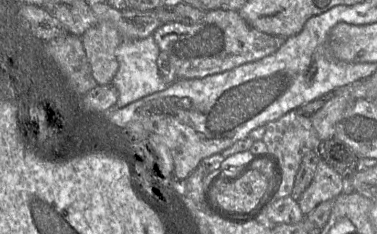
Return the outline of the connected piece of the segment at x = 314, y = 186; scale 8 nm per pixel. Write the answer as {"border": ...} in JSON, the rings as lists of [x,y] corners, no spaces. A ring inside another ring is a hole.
{"border":[[[320,159],[315,176],[301,195],[298,204],[304,216],[311,213],[320,203],[337,198],[344,192],[344,179],[324,160]]]}

